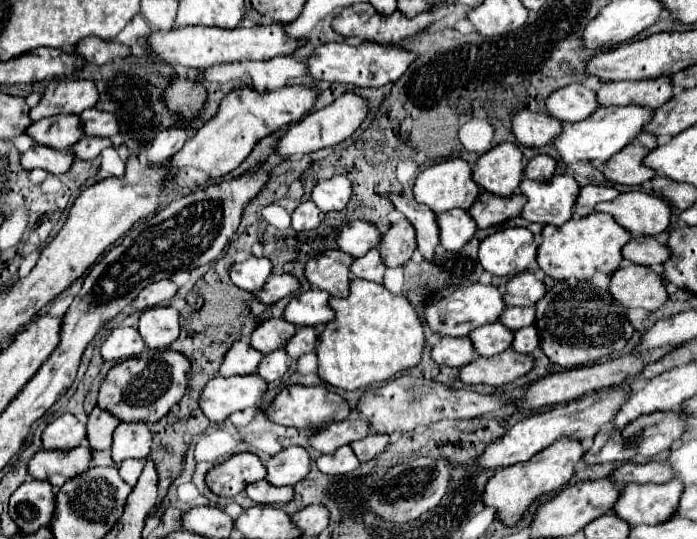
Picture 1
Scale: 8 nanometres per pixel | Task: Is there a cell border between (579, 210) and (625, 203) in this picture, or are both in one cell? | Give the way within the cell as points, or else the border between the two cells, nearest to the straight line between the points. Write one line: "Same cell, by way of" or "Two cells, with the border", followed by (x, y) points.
Two cells, with the border (595, 211), (595, 207), (600, 202), (613, 200), (614, 198), (617, 198), (621, 193)

